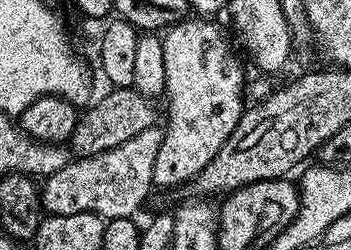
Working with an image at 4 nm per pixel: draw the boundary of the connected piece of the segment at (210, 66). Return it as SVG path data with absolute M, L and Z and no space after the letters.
M203 16L176 21L162 35L167 126L161 148L157 148L157 161L153 164L153 183L156 187L164 186L171 190L174 186L186 187L190 184L201 168L205 168L205 164L221 152L221 144L229 140L233 128L237 128L241 120L245 109L243 66L239 63L240 55L231 51L232 39L228 38L215 20Z

